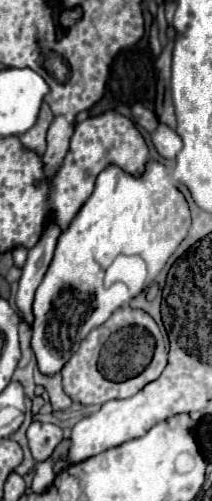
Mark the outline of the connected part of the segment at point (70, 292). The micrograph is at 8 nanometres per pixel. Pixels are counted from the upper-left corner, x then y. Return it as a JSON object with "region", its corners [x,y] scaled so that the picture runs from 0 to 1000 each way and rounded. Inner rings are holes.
{"region":[[[708,321],[670,353],[623,353],[538,329],[500,333],[453,357],[443,385],[283,465],[255,517],[160,589],[142,689],[189,745],[236,752],[283,745],[349,697],[368,697],[368,685],[443,653],[500,645],[528,621],[594,609],[566,569],[491,577],[481,565],[547,509],[660,509],[698,525],[698,561],[717,561],[858,485],[887,457],[887,405],[764,325]]]}

